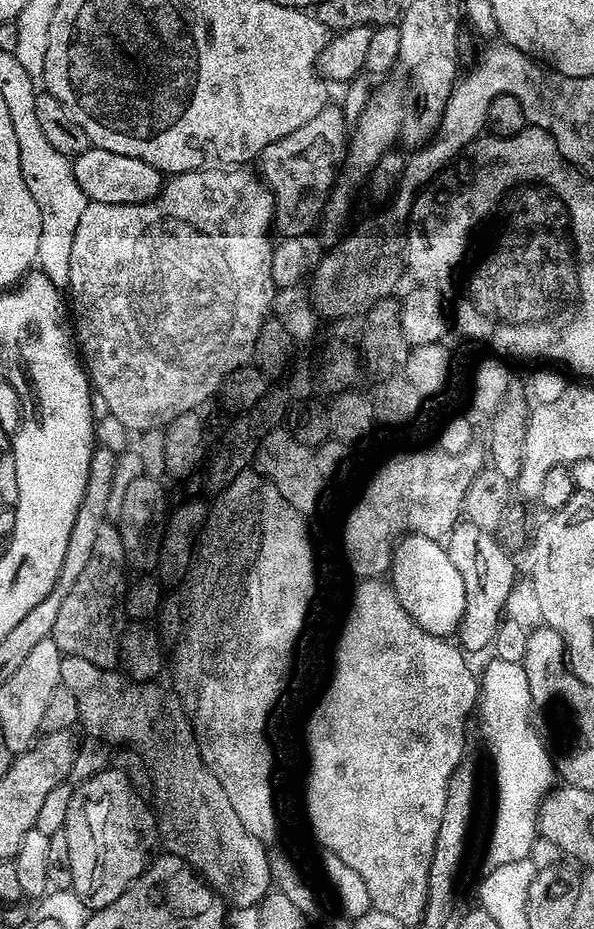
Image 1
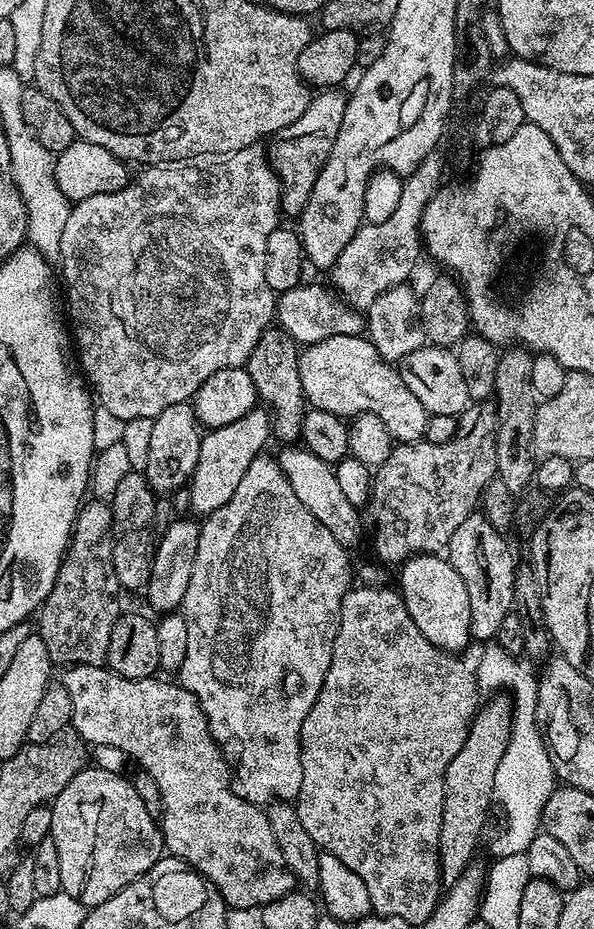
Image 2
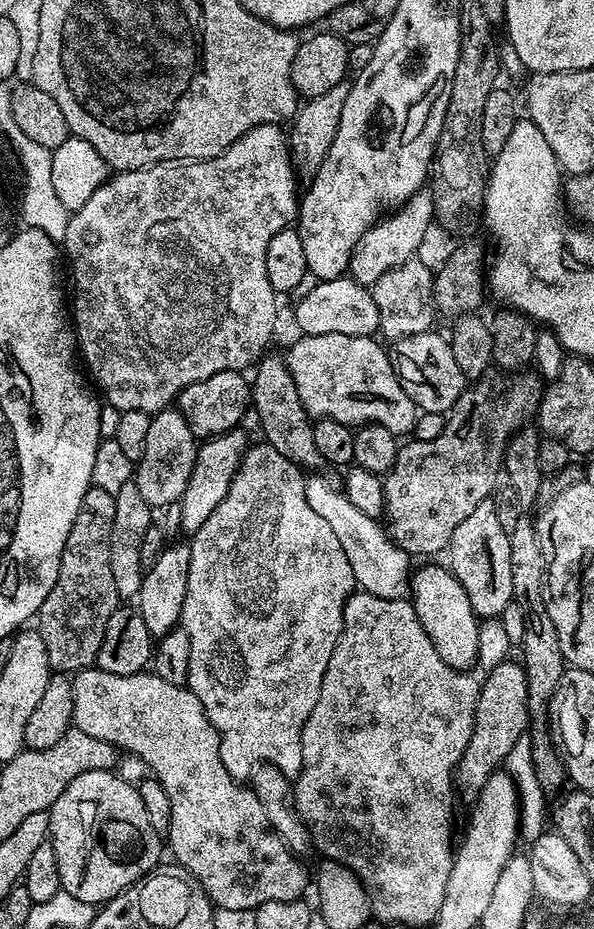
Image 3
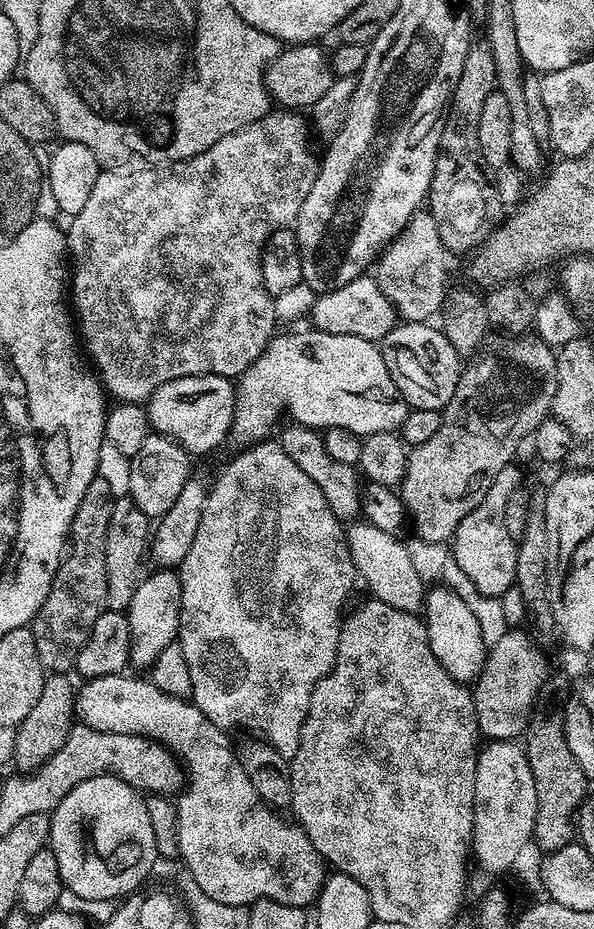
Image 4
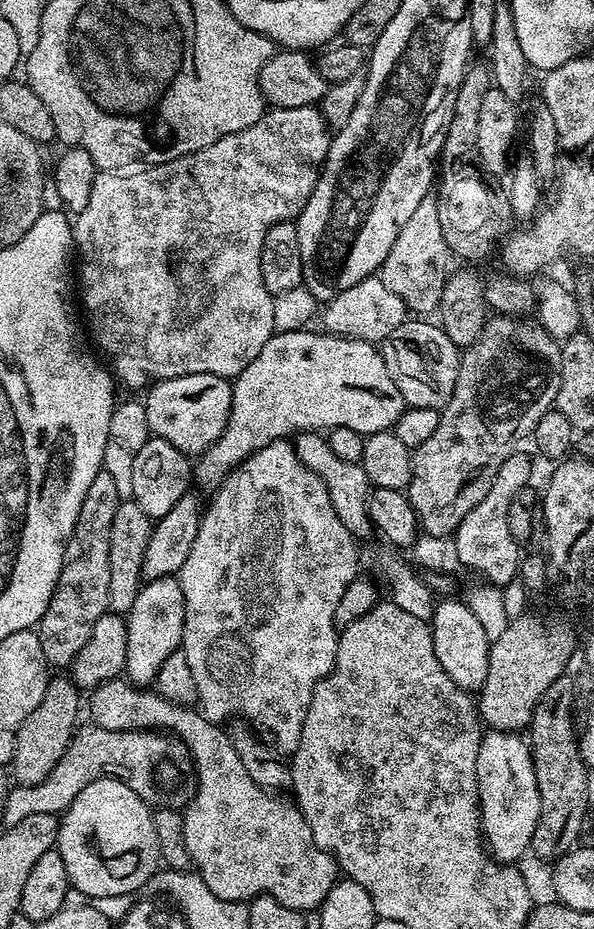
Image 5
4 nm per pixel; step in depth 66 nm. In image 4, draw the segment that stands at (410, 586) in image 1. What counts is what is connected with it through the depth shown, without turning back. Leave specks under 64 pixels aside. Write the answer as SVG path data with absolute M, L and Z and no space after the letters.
M445 586L432 589L427 593L422 609L422 619L428 627L430 650L434 650L434 658L438 658L446 674L453 676L462 685L471 685L484 669L486 635L482 632L482 626L470 610L470 606L456 592Z

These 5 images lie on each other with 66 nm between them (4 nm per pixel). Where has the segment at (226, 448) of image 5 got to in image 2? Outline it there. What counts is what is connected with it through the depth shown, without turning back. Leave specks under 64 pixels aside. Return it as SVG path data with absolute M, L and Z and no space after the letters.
M367 335L335 336L317 344L309 344L300 354L300 377L304 387L305 401L318 410L330 410L351 418L369 412L378 414L386 422L393 441L414 444L424 439L429 413L406 382L402 382L399 371L389 361L383 360Z

